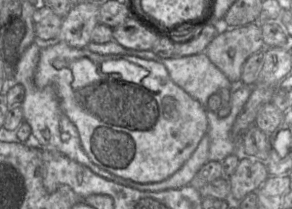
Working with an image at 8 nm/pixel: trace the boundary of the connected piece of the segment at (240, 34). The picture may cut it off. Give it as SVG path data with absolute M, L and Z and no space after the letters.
M259 23L235 28L221 28L204 53L211 62L232 82L241 82L242 68L247 59L265 48Z

